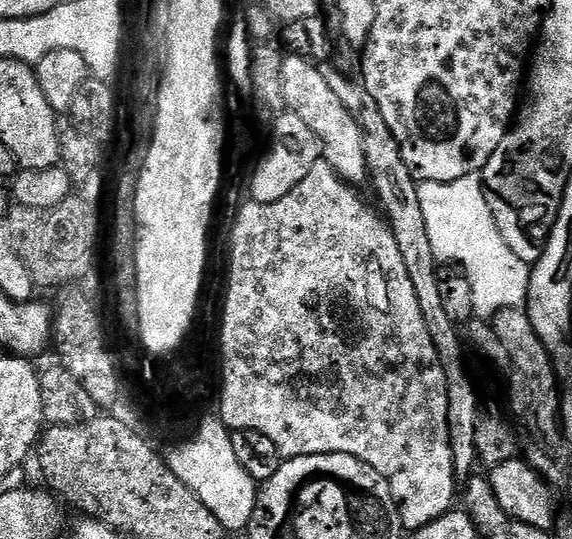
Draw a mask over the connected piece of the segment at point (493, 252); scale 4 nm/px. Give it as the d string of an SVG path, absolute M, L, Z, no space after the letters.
M478 175L459 181L423 181L418 185L418 198L435 258L442 263L459 261L467 269L463 270L474 286L475 314L497 315L503 309L527 304L532 269L514 252L511 242L502 238L486 197L483 178Z

